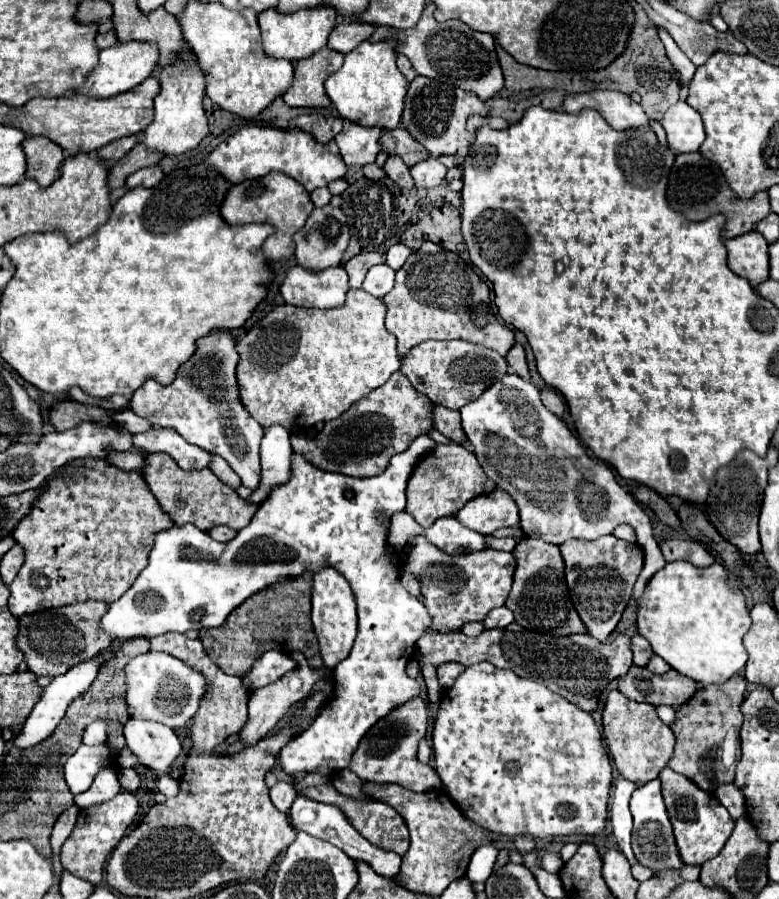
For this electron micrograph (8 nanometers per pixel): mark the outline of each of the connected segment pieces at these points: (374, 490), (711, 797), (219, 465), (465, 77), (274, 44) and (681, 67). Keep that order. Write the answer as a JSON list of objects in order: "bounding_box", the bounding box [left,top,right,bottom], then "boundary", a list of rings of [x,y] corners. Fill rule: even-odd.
[{"bounding_box":[100,435,438,777],"boundary":[[[428,435],[416,437],[406,451],[392,457],[388,469],[382,475],[370,477],[370,479],[356,479],[340,473],[322,471],[318,467],[312,467],[312,463],[300,457],[298,453],[294,453],[290,479],[282,483],[282,487],[274,487],[274,491],[260,503],[250,525],[238,531],[238,535],[226,545],[214,541],[208,533],[196,529],[194,525],[172,527],[168,531],[158,533],[148,559],[148,567],[138,575],[134,585],[118,601],[110,605],[108,613],[102,617],[102,623],[100,623],[102,631],[110,633],[114,637],[114,645],[118,645],[122,641],[132,639],[128,635],[156,637],[170,631],[186,633],[190,629],[198,631],[202,627],[220,627],[226,621],[226,617],[246,601],[246,597],[252,597],[254,593],[274,583],[280,583],[292,577],[302,577],[306,571],[316,573],[314,591],[312,591],[312,623],[320,643],[322,659],[326,667],[334,669],[336,695],[328,705],[327,703],[324,705],[311,726],[294,737],[280,751],[280,763],[288,775],[300,775],[300,773],[322,773],[332,777],[338,775],[342,769],[348,767],[350,757],[358,747],[360,739],[378,719],[386,717],[396,707],[420,695],[420,683],[406,675],[406,663],[414,655],[414,645],[420,639],[420,635],[426,631],[426,627],[430,627],[432,619],[426,613],[424,603],[420,603],[402,587],[398,571],[388,561],[384,553],[386,529],[378,519],[378,511],[384,511],[386,519],[390,519],[396,511],[404,511],[406,483],[414,467],[418,465],[418,461],[430,451],[434,451],[436,445],[438,443],[432,441]],[[348,489],[354,491],[352,501],[346,499]]]},{"bounding_box":[660,767,734,865],"boundary":[[[670,767],[662,769],[660,781],[662,781],[662,795],[666,801],[668,817],[674,827],[674,837],[676,837],[680,859],[686,865],[702,865],[704,861],[716,857],[734,829],[734,819],[730,817],[726,807],[718,803],[718,797],[714,793],[698,789],[694,781],[672,771]]]},{"bounding_box":[208,455,241,489],"boundary":[[[212,455],[212,461],[210,461],[210,467],[208,467],[216,477],[218,477],[222,482],[226,483],[233,489],[237,489],[241,486],[241,480],[232,471],[232,467],[220,457],[220,455]]]},{"bounding_box":[394,1,504,101],"boundary":[[[428,1],[420,21],[410,31],[394,31],[394,39],[400,39],[400,53],[406,55],[418,75],[458,85],[466,91],[474,91],[480,99],[488,101],[504,87],[504,77],[496,57],[494,37],[488,33],[472,31],[466,23],[450,19],[438,23],[434,19],[434,3]]]},{"bounding_box":[258,5,336,61],"boundary":[[[322,5],[312,7],[310,11],[296,11],[294,15],[282,15],[276,9],[268,9],[258,15],[258,23],[262,29],[262,45],[266,55],[284,57],[288,61],[300,61],[304,57],[314,55],[326,45],[328,35],[336,25],[336,11],[330,11],[330,7]]]},{"bounding_box":[658,29,696,85],"boundary":[[[658,29],[658,31],[660,31],[660,39],[662,39],[664,47],[666,47],[666,53],[668,53],[668,57],[670,57],[670,61],[672,61],[674,69],[680,73],[680,83],[682,83],[682,85],[688,83],[688,81],[692,79],[694,71],[696,71],[694,63],[692,63],[686,55],[682,55],[680,47],[674,43],[674,39],[670,37],[670,33],[668,33],[666,29]]]}]

